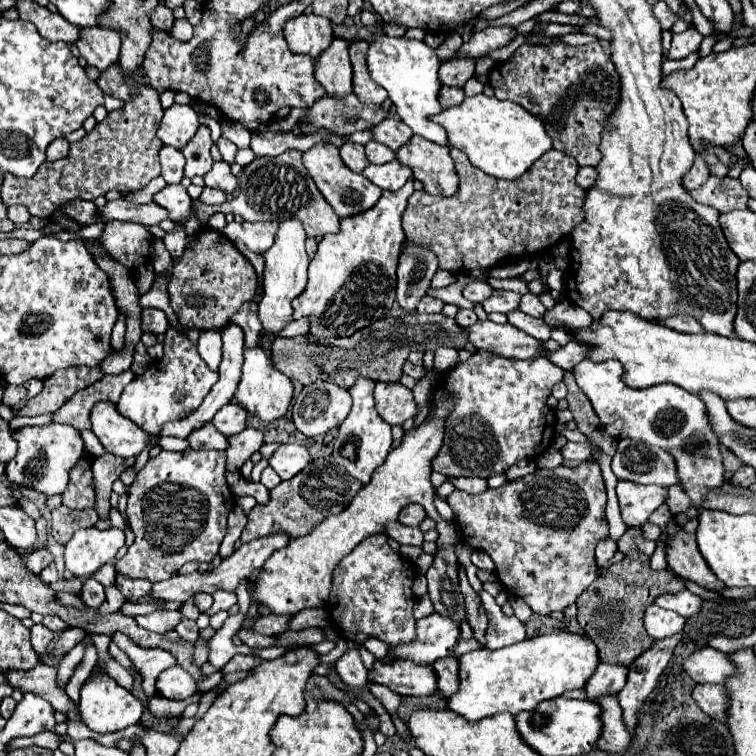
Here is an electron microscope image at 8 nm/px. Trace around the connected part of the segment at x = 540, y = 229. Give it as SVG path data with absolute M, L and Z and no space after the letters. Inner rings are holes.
M451 149L451 157L455 161L457 175L461 179L459 193L455 197L433 197L429 193L415 191L409 201L407 209L403 213L403 231L409 243L427 245L433 253L439 257L439 269L447 271L469 271L475 267L495 267L507 259L521 257L521 255L535 255L541 253L541 249L551 249L557 245L563 237L567 237L573 227L583 221L583 203L587 189L579 187L575 181L577 175L577 161L567 157L561 151L551 149L543 153L535 161L535 165L523 173L519 179L507 181L507 179L495 179L479 169L475 169L459 149Z

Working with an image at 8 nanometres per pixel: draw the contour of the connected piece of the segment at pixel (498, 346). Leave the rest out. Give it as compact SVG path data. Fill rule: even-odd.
M477 321L469 327L463 327L463 331L467 333L467 339L475 349L487 349L491 353L499 353L501 357L525 359L547 355L547 351L541 349L541 341L519 331L511 323L499 325L491 321Z

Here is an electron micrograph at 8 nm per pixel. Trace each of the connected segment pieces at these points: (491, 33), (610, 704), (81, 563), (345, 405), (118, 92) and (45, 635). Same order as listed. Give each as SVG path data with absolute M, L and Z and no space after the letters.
M487 27L483 31L477 31L471 35L471 39L467 43L461 45L461 49L457 51L455 57L483 57L493 49L499 49L503 45L507 45L513 37L515 37L515 29L513 27Z
M617 695L597 697L595 703L601 707L601 737L597 741L597 747L609 753L623 751L629 745L631 735L627 733L627 727L623 723Z
M87 527L73 533L65 545L65 567L79 577L93 575L101 565L113 563L117 551L125 543L123 529L97 529Z
M315 381L301 389L293 403L293 423L305 437L325 435L339 427L351 409L351 395L347 389L329 383Z
M119 63L107 67L107 71L103 71L101 77L97 79L97 85L99 85L99 87L103 89L103 93L107 93L107 95L113 95L113 97L117 97L117 99L121 99L121 101L131 101L131 93L133 93L133 91L129 89L129 85L127 85L127 81L125 81L125 75L123 75Z
M35 625L31 629L31 647L37 655L43 655L47 651L47 645L51 643L53 633L45 625Z

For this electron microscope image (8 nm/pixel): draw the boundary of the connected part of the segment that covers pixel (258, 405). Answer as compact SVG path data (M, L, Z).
M257 343L255 347L251 347L251 349L245 347L245 351L243 351L241 379L239 379L235 395L251 415L257 415L265 423L271 423L279 417L285 417L289 403L291 403L291 395L293 395L293 383L289 377L285 377L281 371L277 371L269 363L269 357L267 357L263 345Z

